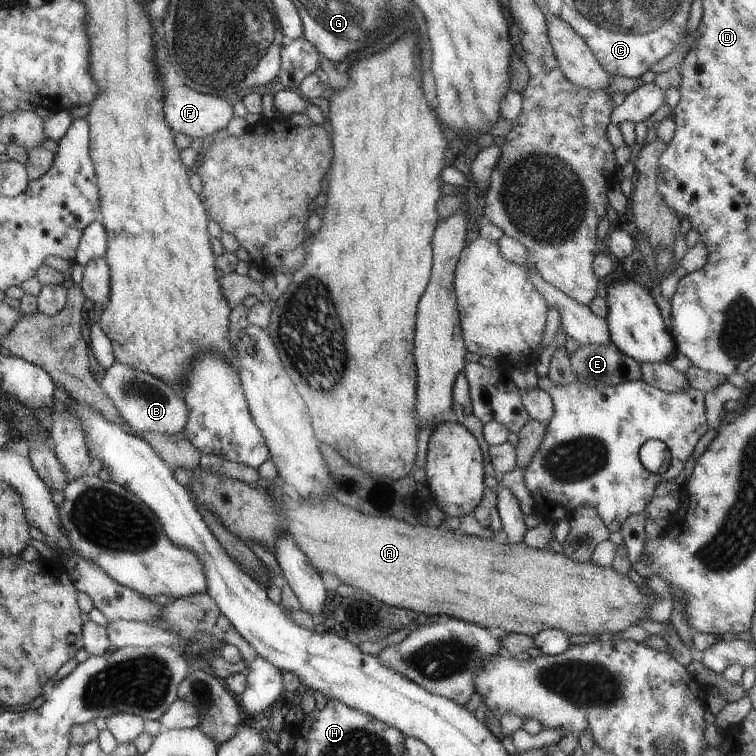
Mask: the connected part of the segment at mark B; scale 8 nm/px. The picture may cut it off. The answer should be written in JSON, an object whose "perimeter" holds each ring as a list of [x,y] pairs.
{"perimeter":[[[114,362],[103,374],[99,387],[113,400],[117,414],[123,424],[135,432],[178,433],[187,422],[187,406],[182,396],[166,381],[149,373],[133,370]]]}

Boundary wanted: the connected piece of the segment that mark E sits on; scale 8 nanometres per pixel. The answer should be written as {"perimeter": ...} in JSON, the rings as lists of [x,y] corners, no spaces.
{"perimeter":[[[613,343],[579,345],[569,354],[575,381],[585,386],[604,387],[639,380],[639,363],[625,356]]]}

